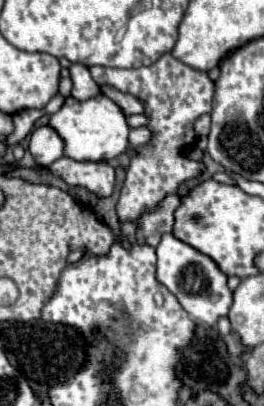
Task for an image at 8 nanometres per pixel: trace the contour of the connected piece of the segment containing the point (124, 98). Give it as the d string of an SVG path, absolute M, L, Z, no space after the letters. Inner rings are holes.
M101 86L101 92L103 92L105 96L109 96L113 102L117 102L119 108L121 108L127 116L129 116L129 114L143 114L143 112L145 112L143 102L141 102L139 98L131 96L131 94L119 92L119 90L111 88L111 86Z

